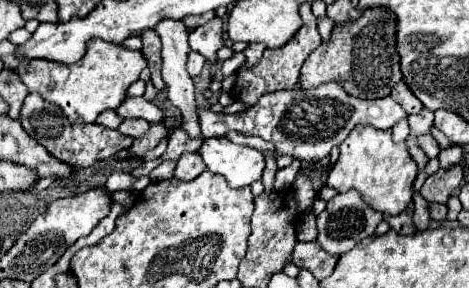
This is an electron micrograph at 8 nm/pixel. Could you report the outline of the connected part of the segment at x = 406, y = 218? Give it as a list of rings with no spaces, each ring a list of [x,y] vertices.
[[[408,204],[408,208],[400,214],[400,216],[388,216],[384,214],[384,220],[390,224],[390,228],[394,228],[398,234],[414,234],[416,228],[412,224],[412,212],[414,212],[414,206]]]

